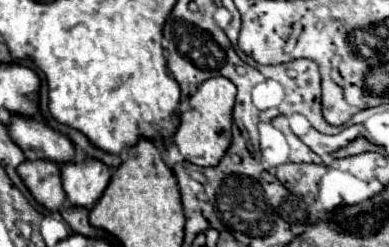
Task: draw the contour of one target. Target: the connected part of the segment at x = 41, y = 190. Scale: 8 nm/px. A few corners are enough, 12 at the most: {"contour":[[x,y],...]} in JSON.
{"contour":[[25,160],[17,172],[47,210],[67,194],[57,162]]}

